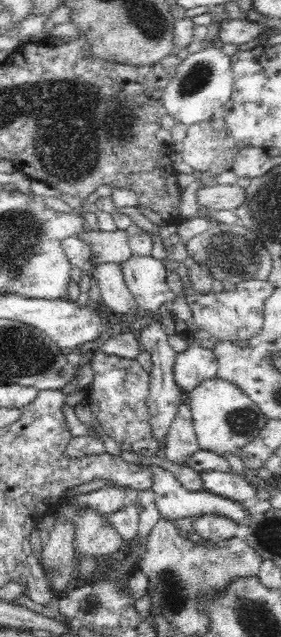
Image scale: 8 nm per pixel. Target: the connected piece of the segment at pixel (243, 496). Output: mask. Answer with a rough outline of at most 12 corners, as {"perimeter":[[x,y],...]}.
{"perimeter":[[200,471],[203,489],[250,504],[256,488],[237,473]]}

